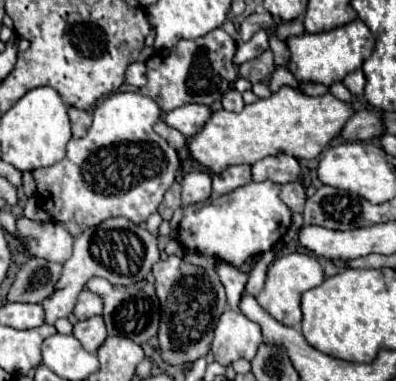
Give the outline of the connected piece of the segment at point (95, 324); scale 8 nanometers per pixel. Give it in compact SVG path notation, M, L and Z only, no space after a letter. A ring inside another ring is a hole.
M95 315L87 321L79 321L75 327L73 327L73 335L81 341L81 345L89 351L89 353L95 353L99 349L99 345L105 341L107 337L107 331L105 331L105 323L103 323L103 317L101 315Z

